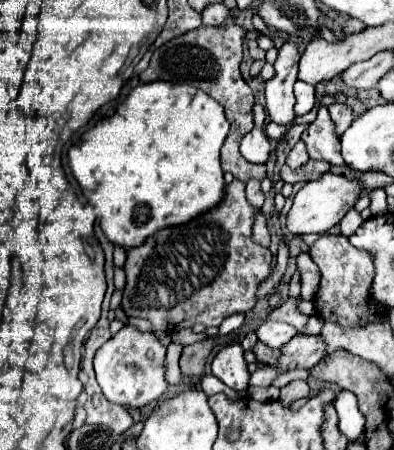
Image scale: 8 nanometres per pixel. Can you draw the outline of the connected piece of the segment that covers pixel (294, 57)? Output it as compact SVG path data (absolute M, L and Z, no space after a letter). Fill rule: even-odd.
M285 42L279 48L279 56L273 64L275 76L265 82L265 98L269 118L277 124L291 124L295 118L295 94L293 84L297 80L297 64L299 64L299 50L295 42Z

